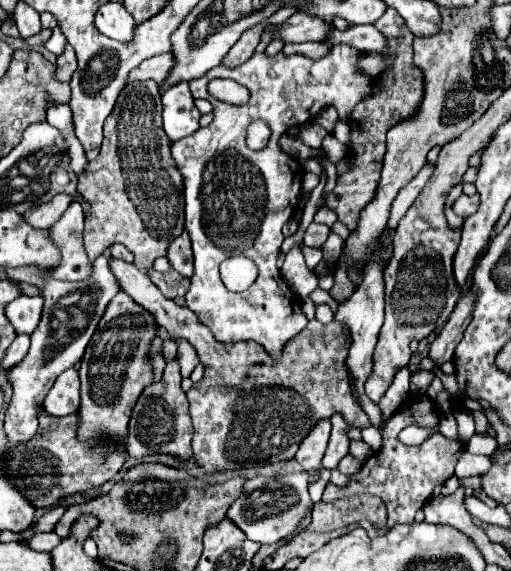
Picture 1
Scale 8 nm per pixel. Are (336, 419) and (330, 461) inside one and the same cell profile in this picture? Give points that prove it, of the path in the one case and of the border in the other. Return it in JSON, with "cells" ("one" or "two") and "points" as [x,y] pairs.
{"cells":"one","points":[[335,440]]}

